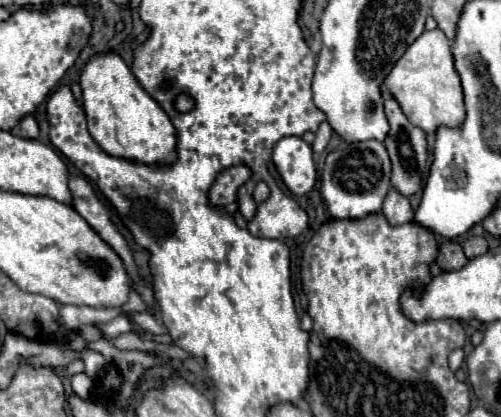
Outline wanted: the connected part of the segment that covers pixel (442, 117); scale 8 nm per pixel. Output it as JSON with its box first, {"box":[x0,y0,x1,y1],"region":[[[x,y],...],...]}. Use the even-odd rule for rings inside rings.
{"box":[384,28,466,134],"region":[[[440,28],[432,32],[424,32],[404,52],[402,60],[398,60],[398,64],[394,66],[394,72],[390,72],[390,76],[386,78],[384,88],[388,88],[394,94],[406,118],[428,134],[436,132],[440,126],[458,128],[466,118],[462,82],[454,68],[452,42],[444,36]]]}

